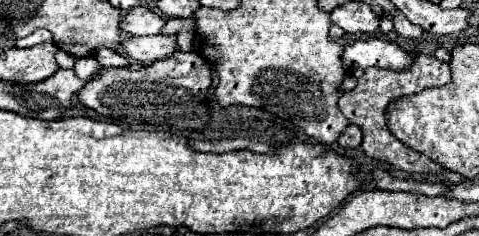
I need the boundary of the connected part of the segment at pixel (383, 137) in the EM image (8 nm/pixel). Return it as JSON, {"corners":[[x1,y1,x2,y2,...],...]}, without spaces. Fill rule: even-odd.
{"corners":[[418,55,415,62,405,69,404,72,394,72,394,70,370,67,364,70,362,78,358,78,358,84,352,92,346,92,338,106,342,110,342,114,356,126,362,128,364,132,364,140,362,140,362,148,368,156,388,162,404,172,418,172,418,174,440,174,444,170,442,164,436,164,434,160,430,160,428,156,424,156,422,152,412,150,410,146,402,144,400,140,396,140,396,136,388,130,386,124,386,110,388,104,394,100,400,100,404,96,412,96,422,92,424,88,434,88,434,86,442,86,446,82,450,82,450,66,449,63,441,62,435,57,425,57,431,55],[406,160,406,162,400,162]]}

